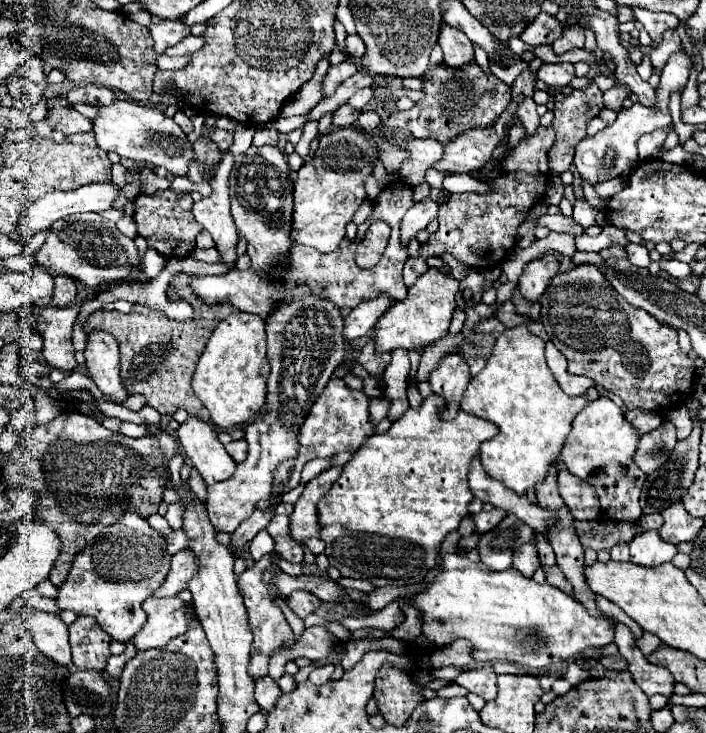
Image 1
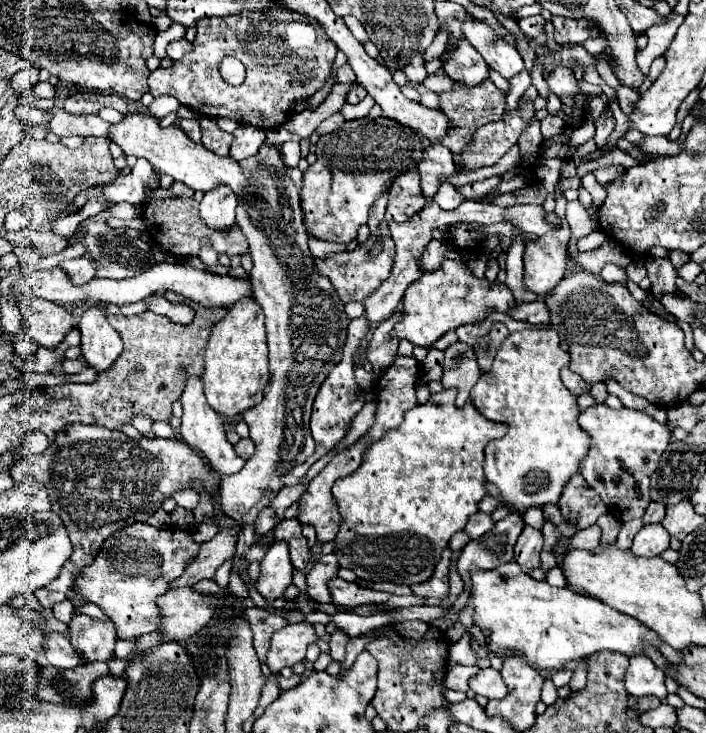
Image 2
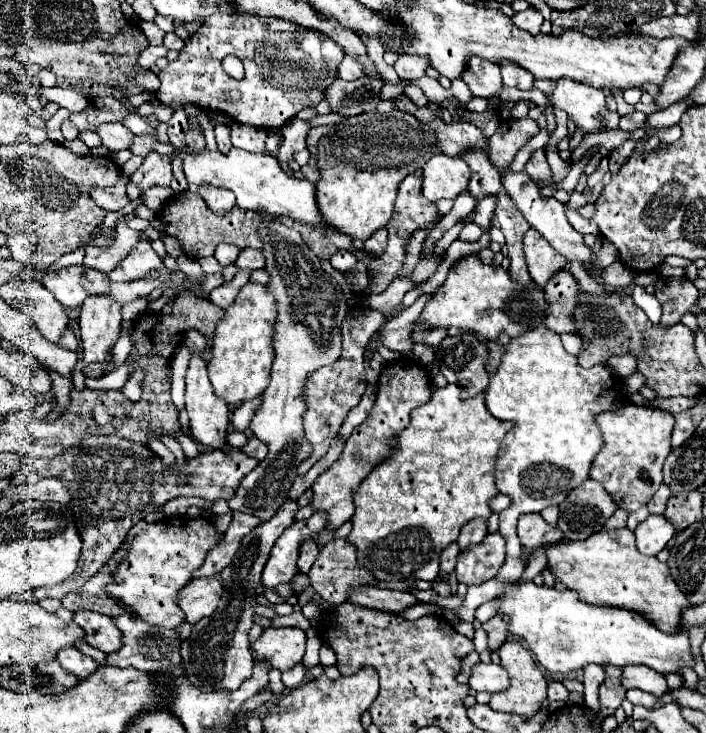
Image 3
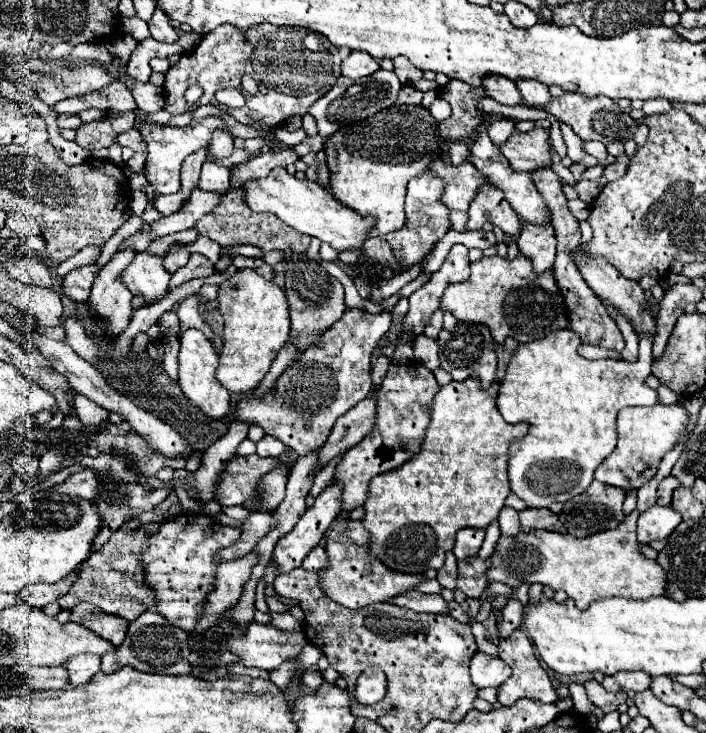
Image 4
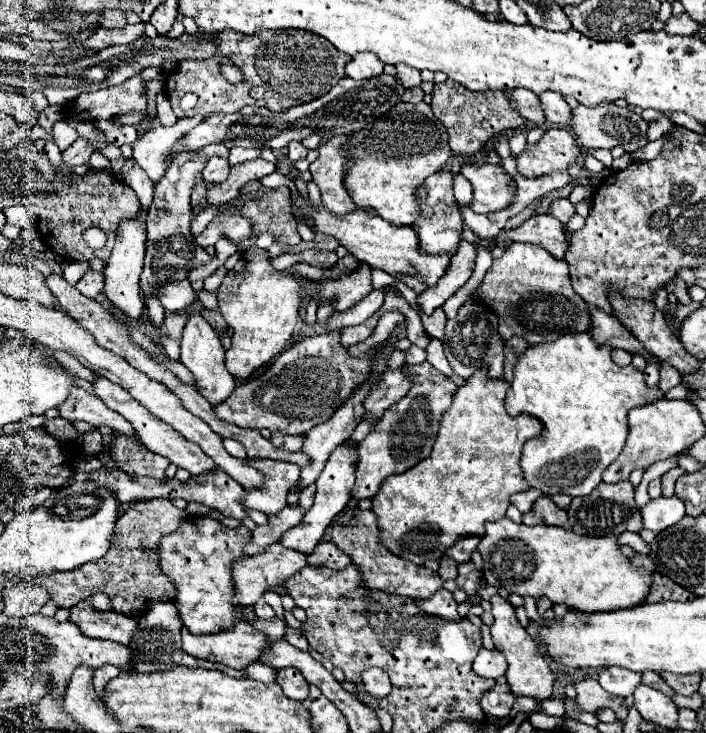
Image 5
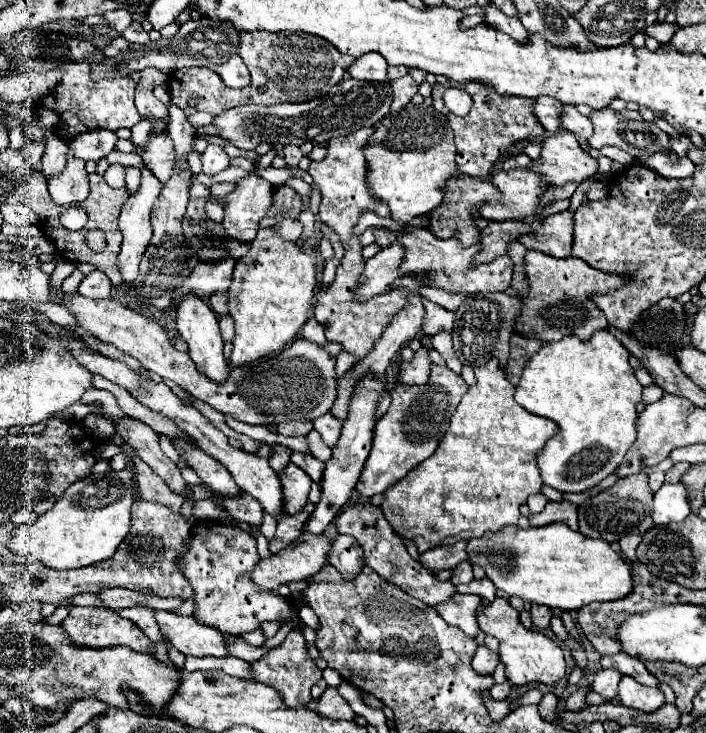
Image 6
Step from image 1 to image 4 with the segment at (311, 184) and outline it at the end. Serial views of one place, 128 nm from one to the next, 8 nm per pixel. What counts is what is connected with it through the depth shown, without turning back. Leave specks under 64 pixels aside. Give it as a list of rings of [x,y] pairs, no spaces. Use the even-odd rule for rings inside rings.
[[[392,106],[392,108],[380,110],[376,116],[370,116],[368,120],[344,126],[338,132],[334,132],[326,140],[324,152],[326,152],[326,164],[330,170],[332,196],[336,196],[340,204],[352,208],[354,212],[360,212],[360,216],[376,216],[376,228],[372,228],[372,236],[384,236],[404,226],[406,184],[410,178],[426,172],[432,160],[442,156],[442,142],[440,142],[438,124],[424,106]]]

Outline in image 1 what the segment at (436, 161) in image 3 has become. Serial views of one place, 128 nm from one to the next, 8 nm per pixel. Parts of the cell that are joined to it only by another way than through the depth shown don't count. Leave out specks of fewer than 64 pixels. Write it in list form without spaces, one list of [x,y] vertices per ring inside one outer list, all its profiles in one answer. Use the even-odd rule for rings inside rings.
[[[408,140],[404,144],[404,150],[410,154],[408,160],[402,162],[402,168],[400,168],[400,178],[406,182],[406,184],[412,184],[412,186],[418,186],[424,182],[424,172],[428,168],[432,168],[432,164],[436,160],[440,160],[442,156],[442,144],[436,142],[436,140]]]

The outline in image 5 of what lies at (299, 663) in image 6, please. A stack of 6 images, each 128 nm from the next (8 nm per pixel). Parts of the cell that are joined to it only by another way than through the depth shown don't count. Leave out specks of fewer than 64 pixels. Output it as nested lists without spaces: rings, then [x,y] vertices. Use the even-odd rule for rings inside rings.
[[[296,668],[278,670],[276,682],[282,686],[282,690],[284,690],[284,694],[288,698],[298,700],[298,702],[302,702],[302,700],[308,698],[308,682],[300,674],[300,670],[296,670]]]

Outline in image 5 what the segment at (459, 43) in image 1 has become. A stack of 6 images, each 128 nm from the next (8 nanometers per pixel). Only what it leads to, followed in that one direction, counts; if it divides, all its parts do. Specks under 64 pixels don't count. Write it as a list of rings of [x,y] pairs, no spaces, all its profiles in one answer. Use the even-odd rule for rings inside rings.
[[[516,88],[516,90],[506,92],[506,94],[508,94],[508,98],[510,98],[510,106],[512,106],[522,118],[530,120],[530,122],[536,124],[536,126],[544,126],[546,118],[544,118],[544,114],[542,114],[540,100],[538,100],[538,96],[536,96],[534,92],[528,92],[528,90],[524,90],[524,88],[520,88],[520,90]]]

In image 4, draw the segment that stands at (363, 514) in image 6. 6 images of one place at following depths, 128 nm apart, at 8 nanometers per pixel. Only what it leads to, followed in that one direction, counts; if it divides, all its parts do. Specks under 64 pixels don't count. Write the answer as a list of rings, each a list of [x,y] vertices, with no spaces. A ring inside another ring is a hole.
[[[340,518],[330,526],[328,540],[326,540],[326,554],[328,566],[320,570],[320,588],[332,600],[346,608],[364,608],[374,602],[384,602],[404,590],[412,590],[416,584],[424,582],[422,576],[402,574],[388,570],[378,558],[368,554],[368,532],[364,530],[362,522]]]

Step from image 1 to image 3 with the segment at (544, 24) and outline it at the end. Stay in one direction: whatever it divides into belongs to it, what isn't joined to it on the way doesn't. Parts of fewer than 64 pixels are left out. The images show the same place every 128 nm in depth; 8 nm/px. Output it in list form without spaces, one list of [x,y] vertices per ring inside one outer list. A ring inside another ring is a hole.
[[[528,8],[528,10],[524,10],[524,12],[516,12],[516,16],[512,18],[512,22],[514,22],[518,28],[528,30],[530,34],[538,34],[544,18],[542,18],[542,14],[540,14],[538,10]]]

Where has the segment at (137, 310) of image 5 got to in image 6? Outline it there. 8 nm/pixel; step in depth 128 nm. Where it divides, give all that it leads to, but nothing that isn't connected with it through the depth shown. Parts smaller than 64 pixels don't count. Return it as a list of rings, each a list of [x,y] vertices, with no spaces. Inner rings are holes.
[[[144,168],[142,170],[142,184],[140,184],[138,192],[134,196],[130,196],[130,200],[122,206],[122,212],[120,212],[120,218],[118,218],[118,228],[124,236],[124,240],[122,240],[122,248],[120,248],[120,256],[118,256],[118,268],[120,268],[120,274],[122,274],[122,288],[126,288],[126,290],[130,290],[132,284],[136,282],[140,258],[144,254],[144,248],[148,246],[148,240],[152,238],[150,212],[152,212],[154,202],[160,196],[160,190],[162,190],[162,182],[158,182],[156,176],[152,176],[152,172],[148,168]]]

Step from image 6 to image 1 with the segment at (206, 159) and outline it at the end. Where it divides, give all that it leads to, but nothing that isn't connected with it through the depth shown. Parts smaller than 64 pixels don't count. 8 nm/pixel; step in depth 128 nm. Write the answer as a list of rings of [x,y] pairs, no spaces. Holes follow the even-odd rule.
[[[226,154],[220,162],[216,176],[212,178],[212,196],[195,202],[192,212],[199,224],[202,224],[214,238],[220,262],[228,268],[234,268],[236,260],[236,224],[230,216],[230,196],[228,196],[228,174],[232,170],[234,156]]]

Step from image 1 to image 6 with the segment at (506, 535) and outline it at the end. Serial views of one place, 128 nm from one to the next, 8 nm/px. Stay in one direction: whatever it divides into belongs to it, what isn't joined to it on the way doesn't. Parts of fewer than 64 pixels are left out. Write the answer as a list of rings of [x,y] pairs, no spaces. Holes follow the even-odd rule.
[[[464,560],[464,562],[460,562],[454,568],[454,574],[452,574],[450,582],[456,586],[456,584],[470,584],[472,580],[474,580],[474,576],[472,576],[472,564],[468,560]]]

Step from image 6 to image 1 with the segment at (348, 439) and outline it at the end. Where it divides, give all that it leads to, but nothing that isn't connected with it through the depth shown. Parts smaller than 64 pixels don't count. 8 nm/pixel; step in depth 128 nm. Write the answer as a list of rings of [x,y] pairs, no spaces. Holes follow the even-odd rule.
[[[266,554],[262,560],[254,562],[254,566],[250,566],[248,570],[244,570],[240,576],[238,576],[238,588],[240,588],[240,594],[244,598],[244,606],[246,606],[246,612],[248,612],[248,626],[252,628],[254,632],[254,648],[252,648],[252,660],[248,664],[248,672],[252,672],[252,678],[262,678],[268,674],[268,662],[270,662],[270,656],[272,652],[276,652],[278,648],[282,646],[292,646],[294,642],[294,634],[282,614],[282,610],[276,606],[276,592],[272,586],[266,586],[262,582],[262,574],[268,566],[272,566],[274,562],[270,560],[270,556]]]

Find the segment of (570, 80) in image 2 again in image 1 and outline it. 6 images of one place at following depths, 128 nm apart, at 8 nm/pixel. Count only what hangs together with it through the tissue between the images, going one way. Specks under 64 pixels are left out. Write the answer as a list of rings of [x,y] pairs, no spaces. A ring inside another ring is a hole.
[[[558,62],[558,64],[542,64],[538,70],[538,78],[548,84],[548,86],[556,86],[556,88],[564,88],[572,78],[574,78],[574,64],[568,62]]]

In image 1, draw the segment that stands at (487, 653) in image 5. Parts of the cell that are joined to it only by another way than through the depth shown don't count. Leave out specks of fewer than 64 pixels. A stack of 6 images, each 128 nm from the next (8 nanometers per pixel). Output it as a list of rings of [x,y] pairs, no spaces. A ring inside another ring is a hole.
[[[482,666],[470,672],[462,672],[456,676],[454,680],[458,686],[466,688],[472,694],[482,696],[486,702],[494,700],[498,694],[498,686],[496,686],[496,674],[492,670],[492,666]]]

